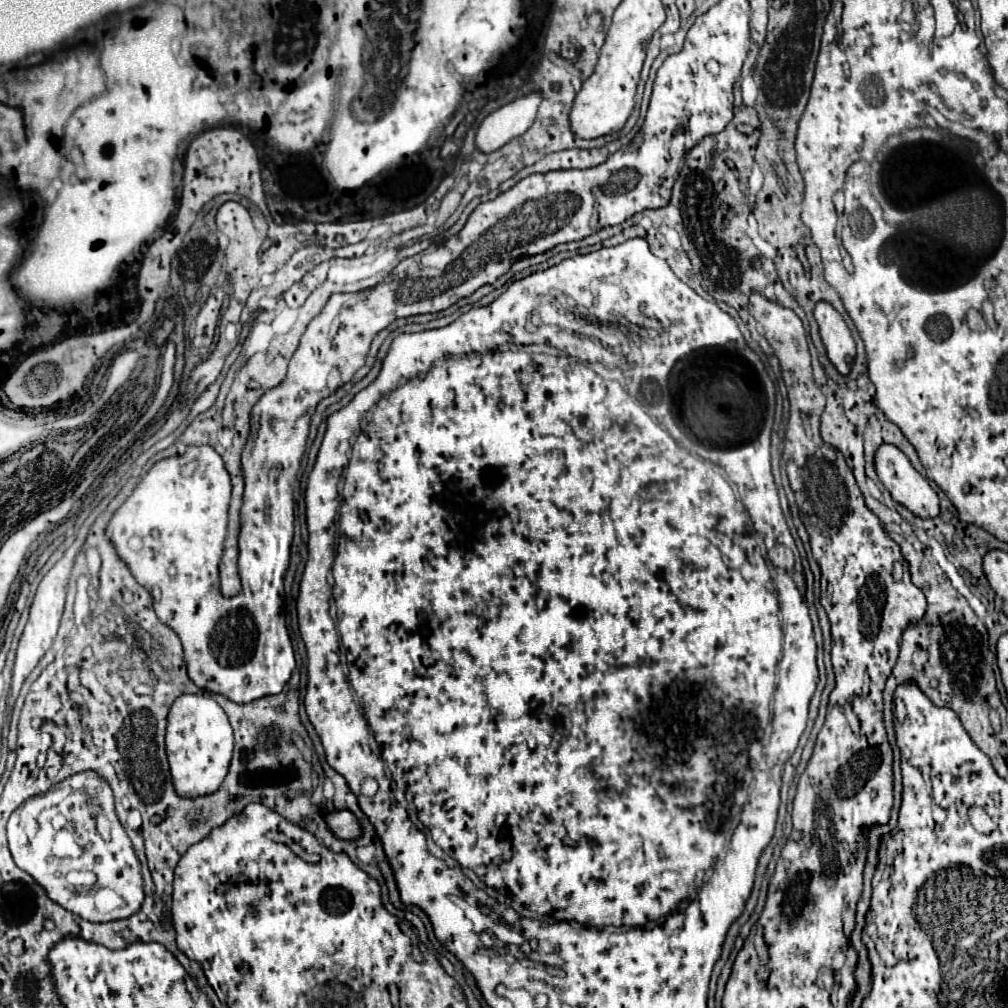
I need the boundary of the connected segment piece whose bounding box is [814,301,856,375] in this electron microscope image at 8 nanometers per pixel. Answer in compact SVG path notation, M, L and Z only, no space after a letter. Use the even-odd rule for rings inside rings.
M820 301L816 305L814 317L818 321L820 337L824 341L828 359L832 361L832 365L838 369L840 375L848 375L856 357L856 345L848 325L844 323L842 315L826 301Z

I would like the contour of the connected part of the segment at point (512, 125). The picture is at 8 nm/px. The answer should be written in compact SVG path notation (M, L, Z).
M532 93L488 115L476 133L478 149L490 153L506 145L510 139L522 135L532 125L540 99L540 93Z

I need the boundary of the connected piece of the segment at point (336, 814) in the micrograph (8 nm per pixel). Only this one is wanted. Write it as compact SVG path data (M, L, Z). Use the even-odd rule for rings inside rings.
M330 811L326 815L326 823L332 829L332 833L340 839L356 839L360 837L360 825L354 813L350 811Z

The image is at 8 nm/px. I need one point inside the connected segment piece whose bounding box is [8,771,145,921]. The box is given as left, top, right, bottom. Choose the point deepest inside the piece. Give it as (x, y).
(117, 894)

